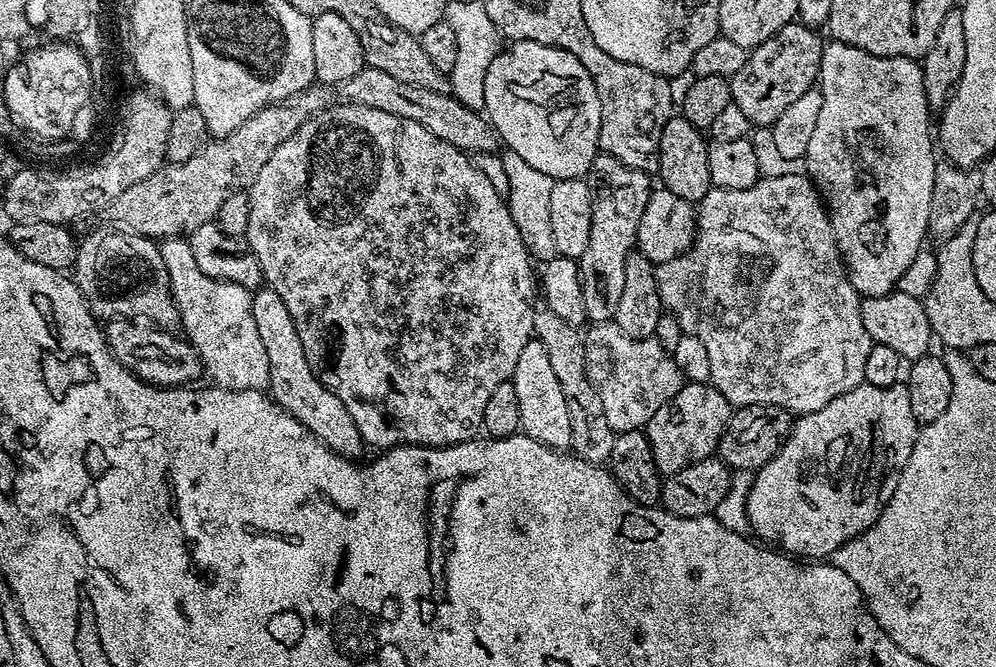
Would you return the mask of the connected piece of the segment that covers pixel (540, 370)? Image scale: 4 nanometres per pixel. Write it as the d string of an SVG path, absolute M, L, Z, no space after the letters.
M531 339L518 358L518 366L514 366L514 374L510 383L514 386L514 394L518 394L518 410L520 411L520 432L534 438L534 442L542 442L542 446L557 450L568 450L572 446L570 430L570 410L566 410L566 394L562 394L562 385L550 367L546 346L538 339Z

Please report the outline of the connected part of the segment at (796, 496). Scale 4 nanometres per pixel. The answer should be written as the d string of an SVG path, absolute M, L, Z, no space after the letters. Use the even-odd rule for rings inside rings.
M870 383L859 384L854 391L842 394L817 412L805 412L793 423L792 433L789 434L787 442L778 450L778 454L766 466L762 466L751 477L752 489L748 492L748 520L752 528L757 532L765 545L775 546L785 554L791 554L796 558L811 558L820 562L830 558L835 552L841 551L844 544L855 540L866 530L870 530L884 515L884 508L892 501L892 495L898 490L900 476L907 470L912 461L912 455L916 449L916 442L920 435L921 425L914 414L914 406L910 404L910 394L903 384L896 384L892 388L879 388Z

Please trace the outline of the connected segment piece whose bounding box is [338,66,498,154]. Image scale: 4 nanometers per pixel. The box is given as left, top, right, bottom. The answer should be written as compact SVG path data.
M367 66L358 70L354 78L339 85L338 92L344 95L341 97L349 104L374 106L374 110L386 110L390 114L398 114L402 118L418 122L426 126L426 130L430 130L434 138L442 138L442 142L450 142L450 146L469 154L492 152L496 144L498 148L498 137L487 119L475 107L458 102L448 92L422 90L410 82L398 82L398 78L390 78L390 74Z

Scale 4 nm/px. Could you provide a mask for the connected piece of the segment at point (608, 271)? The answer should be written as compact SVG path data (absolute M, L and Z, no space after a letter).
M607 154L594 158L586 179L592 191L592 217L590 242L586 242L586 250L578 261L580 284L588 320L592 324L607 324L615 317L618 301L622 299L626 262L636 248L638 222L642 222L642 212L652 197L654 180L649 173L634 170Z

